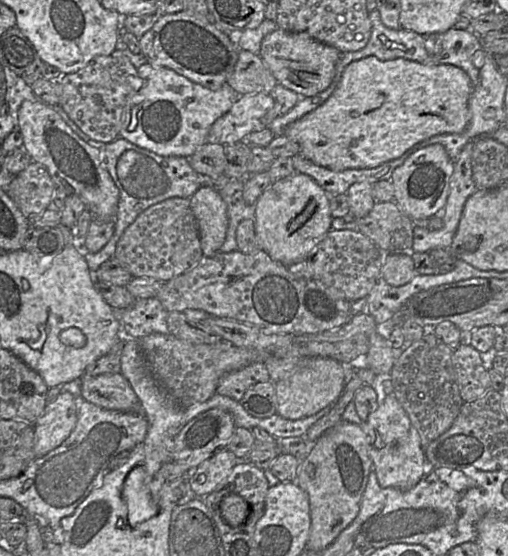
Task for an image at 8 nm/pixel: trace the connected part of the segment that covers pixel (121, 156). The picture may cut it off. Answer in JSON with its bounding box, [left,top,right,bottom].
[85,137,201,273]

